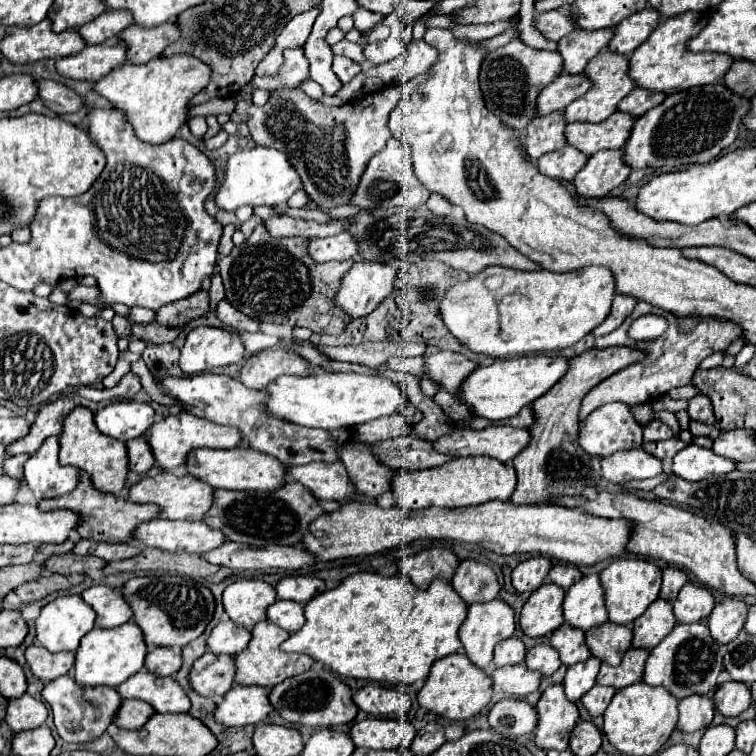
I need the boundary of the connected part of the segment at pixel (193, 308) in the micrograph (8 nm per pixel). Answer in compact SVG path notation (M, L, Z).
M197 291L197 295L191 295L191 299L179 299L177 303L169 303L157 311L155 323L167 325L167 327L183 327L185 323L203 317L209 313L209 293Z

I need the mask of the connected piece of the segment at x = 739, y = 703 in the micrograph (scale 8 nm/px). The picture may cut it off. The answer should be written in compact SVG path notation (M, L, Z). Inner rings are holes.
M727 681L721 683L713 695L715 709L725 717L737 717L743 713L751 703L751 693L745 683L739 681Z

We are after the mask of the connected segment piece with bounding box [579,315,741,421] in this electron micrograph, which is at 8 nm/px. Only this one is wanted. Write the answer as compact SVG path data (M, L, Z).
M675 315L673 321L669 321L669 329L665 331L663 337L653 339L651 345L641 345L639 349L647 351L647 361L637 363L633 367L625 367L619 373L613 373L605 381L601 381L597 387L593 387L581 401L579 407L579 421L585 421L597 407L613 403L613 401L623 401L627 405L641 405L641 403L651 403L659 395L665 395L673 387L687 385L691 381L693 371L699 367L699 363L709 357L715 351L721 351L729 347L737 337L741 335L741 329L737 323L721 323L719 319L701 319L699 323L687 331L679 331L679 317Z

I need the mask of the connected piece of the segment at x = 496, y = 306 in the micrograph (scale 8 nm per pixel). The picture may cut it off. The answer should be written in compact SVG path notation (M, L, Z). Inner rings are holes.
M487 267L447 291L441 317L447 329L477 353L507 357L555 351L575 345L609 315L615 289L613 271L605 267L583 267L569 273Z

